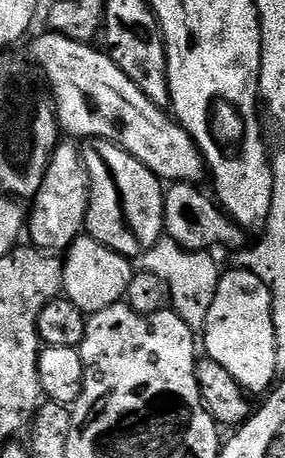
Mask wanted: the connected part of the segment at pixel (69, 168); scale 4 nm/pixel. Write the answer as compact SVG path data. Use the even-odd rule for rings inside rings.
M75 141L60 142L41 181L41 189L37 189L35 198L29 203L29 218L25 223L25 231L26 234L31 234L30 242L40 251L66 252L71 242L84 234L90 204L91 182L80 144Z

